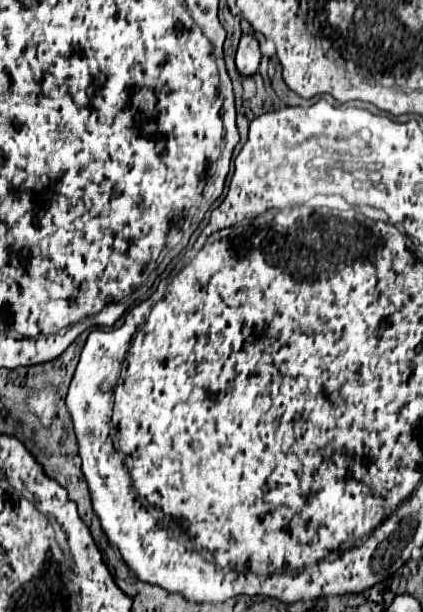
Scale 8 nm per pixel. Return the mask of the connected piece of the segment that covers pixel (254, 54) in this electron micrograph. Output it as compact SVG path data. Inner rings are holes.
M242 36L236 52L236 68L242 76L254 76L260 64L260 50L254 36Z

